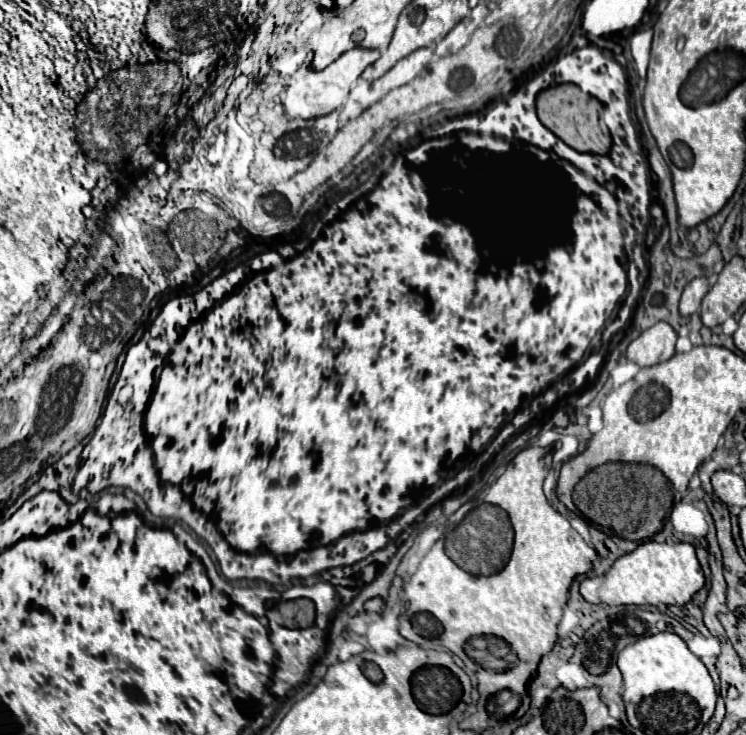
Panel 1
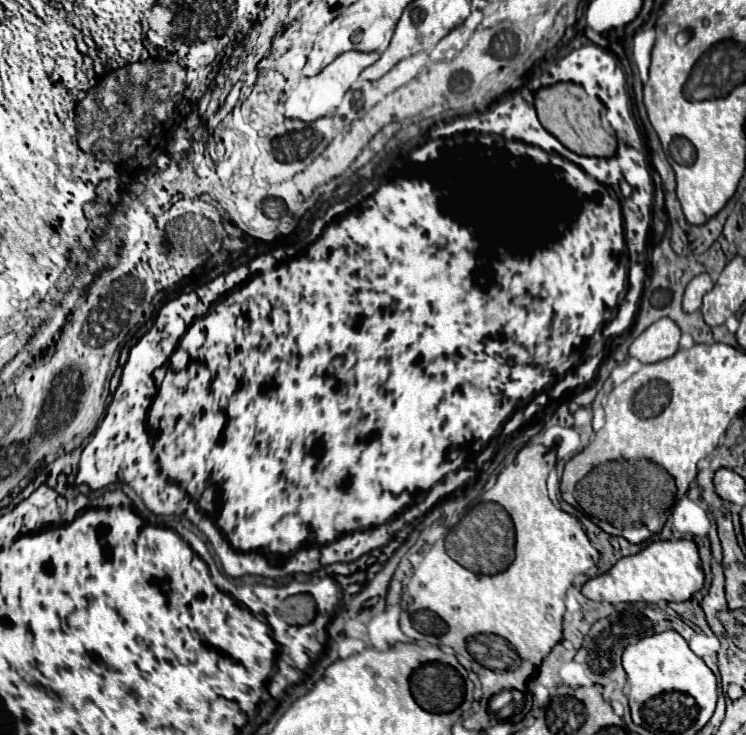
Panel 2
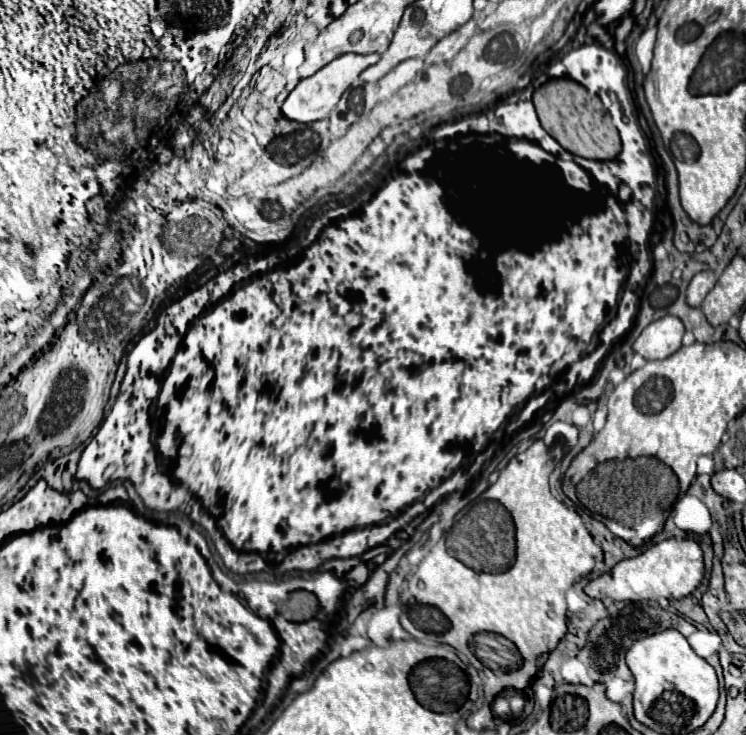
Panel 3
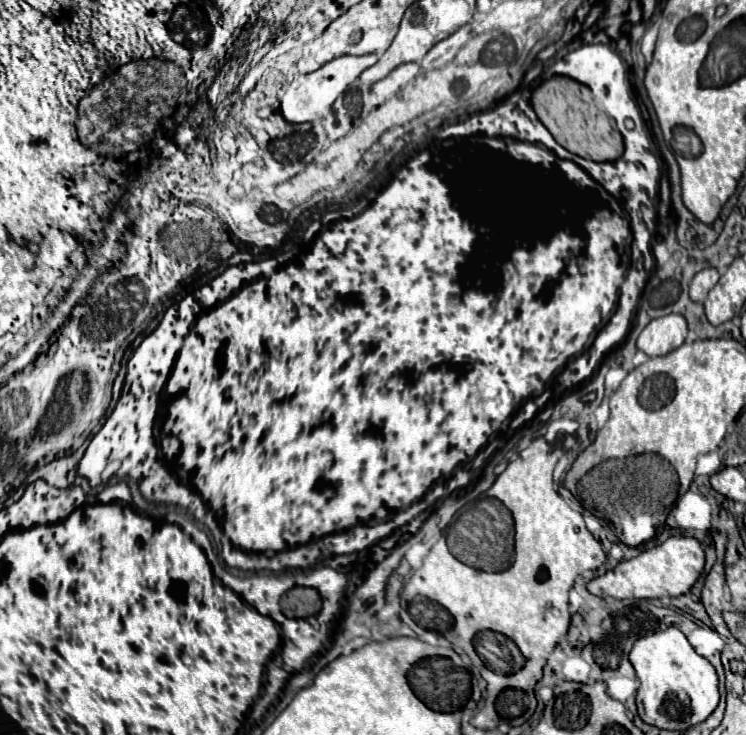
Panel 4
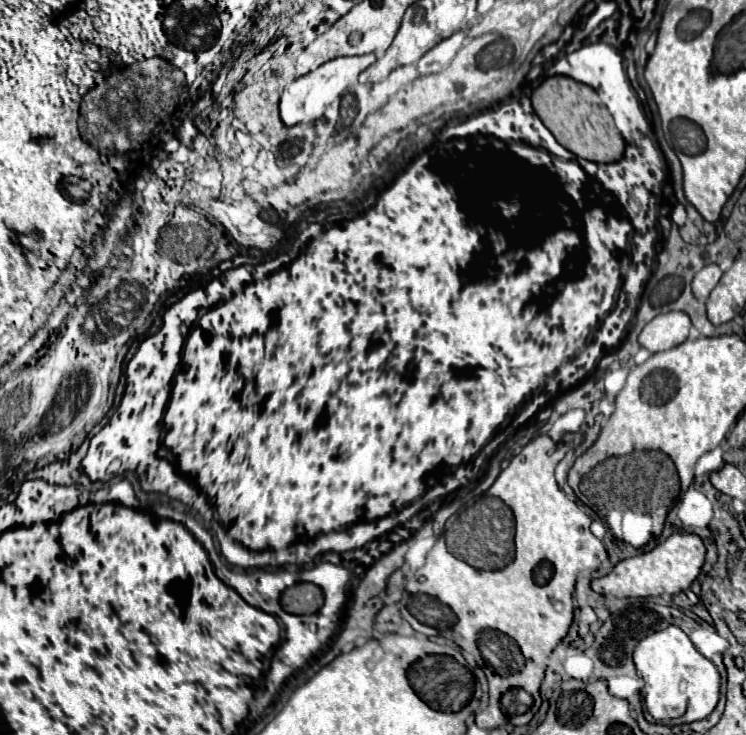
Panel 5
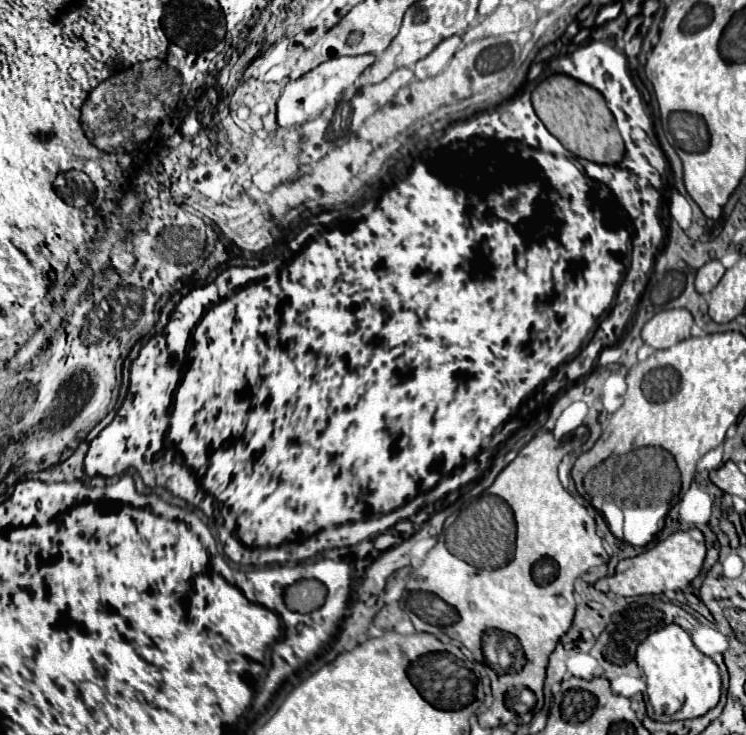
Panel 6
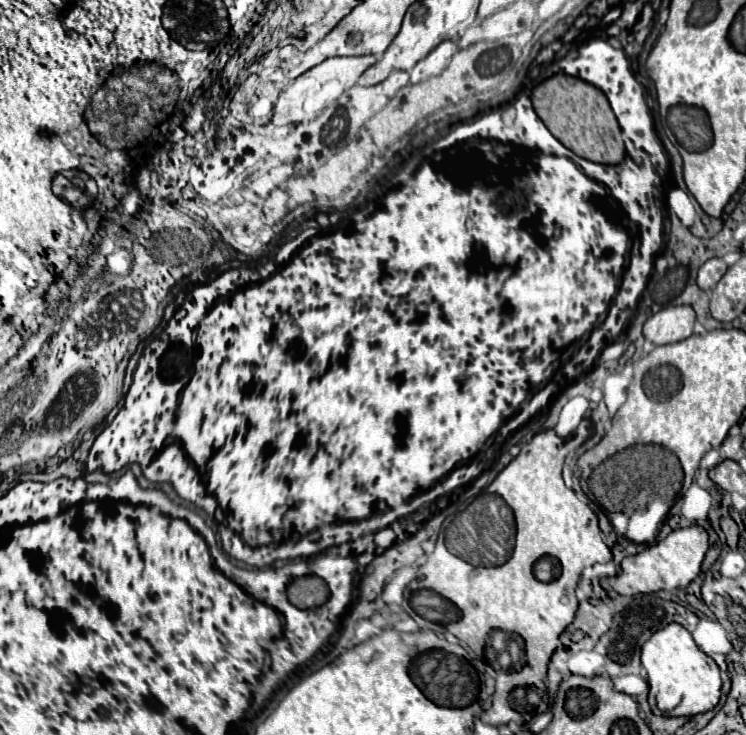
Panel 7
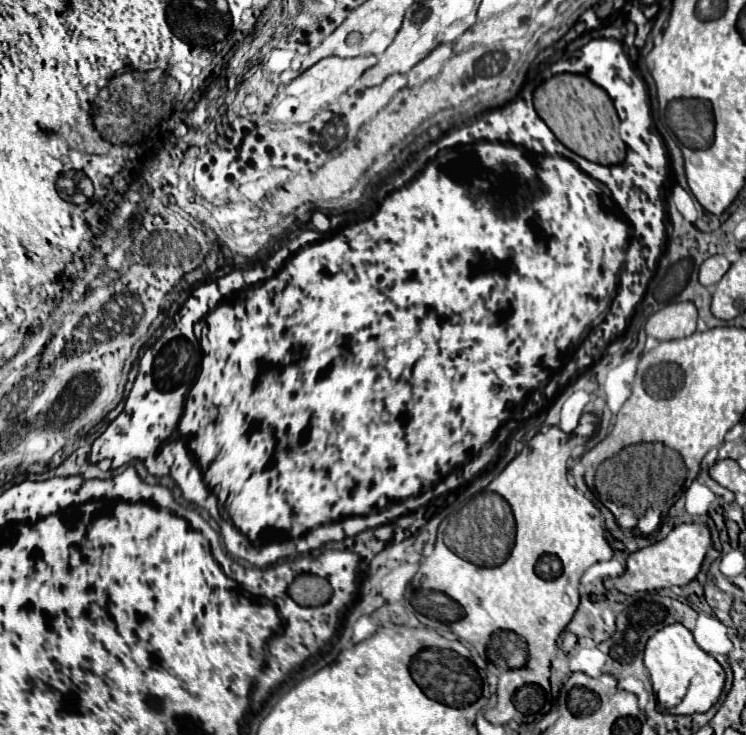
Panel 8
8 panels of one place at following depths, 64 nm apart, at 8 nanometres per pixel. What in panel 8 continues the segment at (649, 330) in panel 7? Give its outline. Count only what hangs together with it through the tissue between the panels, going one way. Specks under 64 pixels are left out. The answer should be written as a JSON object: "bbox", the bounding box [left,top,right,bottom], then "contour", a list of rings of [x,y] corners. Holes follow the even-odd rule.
{"bbox":[646,302,696,340],"contour":[[[669,302],[646,322],[646,334],[656,340],[680,340],[696,332],[696,306],[692,302]]]}

